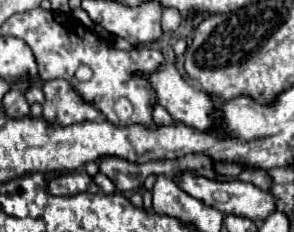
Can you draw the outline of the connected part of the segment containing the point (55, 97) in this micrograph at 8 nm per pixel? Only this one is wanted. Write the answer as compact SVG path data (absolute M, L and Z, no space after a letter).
M63 79L45 81L43 93L43 117L45 121L49 121L49 125L73 125L81 121L95 121L99 117L99 111L93 105L85 103L81 95L77 95Z

